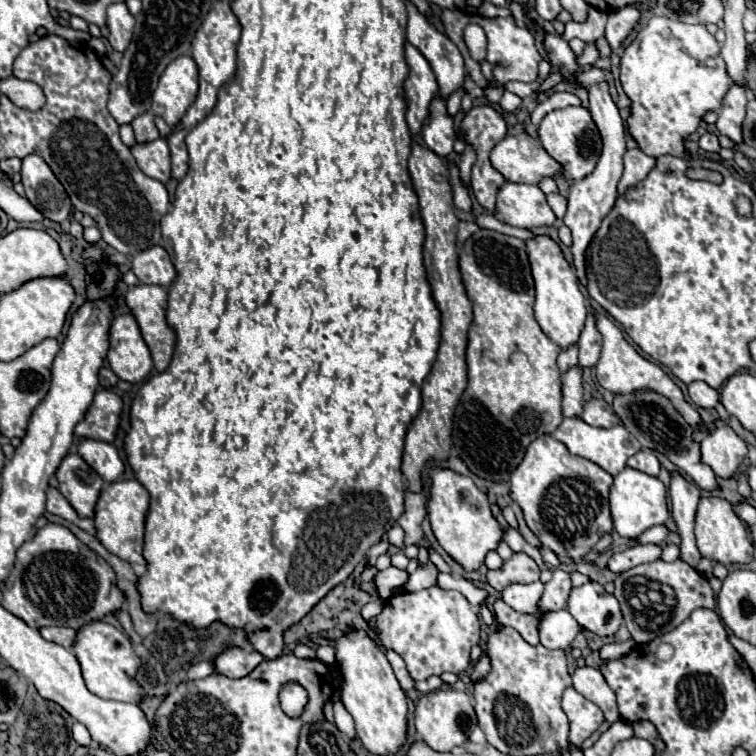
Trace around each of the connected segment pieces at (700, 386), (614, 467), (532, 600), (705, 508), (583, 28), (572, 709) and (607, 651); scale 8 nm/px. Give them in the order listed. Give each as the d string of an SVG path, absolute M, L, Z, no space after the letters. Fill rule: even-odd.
M691 382L689 384L689 396L701 408L715 408L715 404L719 402L719 392L713 390L705 382Z
M565 418L559 424L559 428L553 432L553 438L563 442L571 454L577 454L581 458L595 462L611 476L617 476L625 468L627 458L633 456L635 452L639 452L639 448L641 448L637 438L631 432L627 432L627 428L623 428L621 424L617 424L613 428L595 428L595 426L589 426L587 422L583 422L581 418Z
M533 582L533 584L511 584L509 588L503 590L501 598L513 610L535 616L535 614L539 614L541 594L543 594L543 584L541 582Z
M705 496L699 500L695 514L695 538L697 548L709 560L717 560L721 564L749 564L753 560L753 542L747 534L747 528L735 514L733 504L725 498Z
M591 8L589 10L589 20L585 24L577 24L577 22L569 22L565 28L565 34L563 38L565 40L571 40L571 38L581 38L585 42L591 42L591 40L597 40L603 36L603 30L605 30L605 22L607 22L607 14L605 12L599 12L597 8Z
M567 688L563 692L561 706L571 722L573 746L581 746L583 740L587 740L605 720L601 708L597 708L597 704L593 704L591 700L583 698L575 688Z
M627 640L627 642L619 642L619 644L605 644L599 648L599 658L601 660L615 660L615 658L621 658L625 656L629 650L635 648L635 642L633 640Z

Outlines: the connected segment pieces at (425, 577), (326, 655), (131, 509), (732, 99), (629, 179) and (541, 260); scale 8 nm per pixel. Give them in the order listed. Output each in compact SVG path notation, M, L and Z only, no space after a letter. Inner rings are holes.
M433 564L427 566L419 566L403 584L403 590L413 592L413 590L423 590L435 584L435 576L437 576L437 568L433 568Z
M319 646L316 650L317 659L330 666L335 662L335 649L332 646Z
M117 480L109 484L95 508L95 526L99 542L121 560L131 564L147 564L143 558L143 530L145 530L145 516L149 510L149 492L137 480Z
M733 84L729 92L725 94L723 106L719 110L719 120L717 120L717 130L733 140L735 144L743 142L741 136L741 124L745 120L745 106L747 106L747 92L743 86Z
M639 148L627 150L625 152L625 172L619 182L619 196L623 196L631 186L637 186L649 174L649 168L653 168L653 164L655 164L655 158L643 154Z
M537 234L529 240L525 240L527 254L529 254L529 264L531 264L531 274L535 280L535 318L541 326L541 330L561 348L567 348L569 344L577 342L577 336L581 334L581 328L585 324L587 316L587 306L585 306L585 296L579 290L577 276L567 262L561 246L545 234Z

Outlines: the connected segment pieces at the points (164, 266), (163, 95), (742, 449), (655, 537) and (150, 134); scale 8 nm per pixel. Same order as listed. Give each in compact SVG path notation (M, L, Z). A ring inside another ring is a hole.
M153 246L135 254L133 272L143 284L159 284L165 288L169 288L177 276L177 270L163 246Z
M179 56L173 62L167 64L165 72L159 78L159 86L153 92L153 114L167 120L167 124L173 128L181 116L187 112L187 108L193 104L197 96L197 64L191 56Z
M719 422L713 432L705 436L705 440L699 444L699 450L701 462L711 466L721 478L735 476L739 464L747 456L745 440L739 438L725 422Z
M653 526L653 528L649 528L647 532L643 532L643 534L637 538L637 542L641 542L641 544L647 544L647 542L661 544L661 542L667 540L667 536L669 536L667 526Z
M147 112L145 116L137 116L137 120L133 120L133 130L135 130L135 140L139 144L145 144L145 142L151 142L151 140L157 140L161 138L155 122L153 122L153 114Z

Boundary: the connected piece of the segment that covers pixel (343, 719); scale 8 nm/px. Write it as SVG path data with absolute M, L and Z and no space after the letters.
M335 702L335 704L333 704L333 710L335 710L335 724L337 724L337 728L339 728L345 736L349 736L349 738L353 740L353 738L355 738L353 718L349 716L349 712L345 712L345 706L343 706L341 702Z

